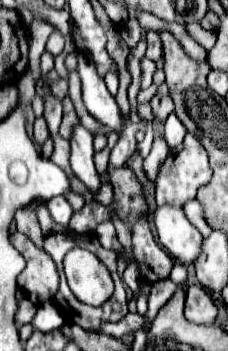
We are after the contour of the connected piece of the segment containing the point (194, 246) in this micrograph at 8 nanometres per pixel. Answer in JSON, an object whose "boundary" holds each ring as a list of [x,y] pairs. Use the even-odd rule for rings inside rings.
{"boundary":[[[165,205],[155,209],[153,221],[159,231],[159,241],[167,253],[183,265],[195,263],[195,257],[199,257],[203,237],[189,223],[185,213],[177,207]]]}

